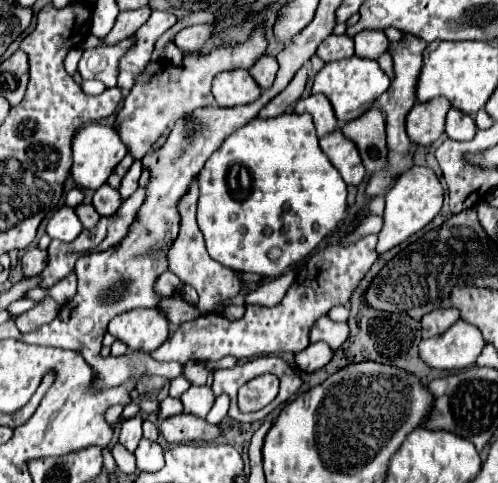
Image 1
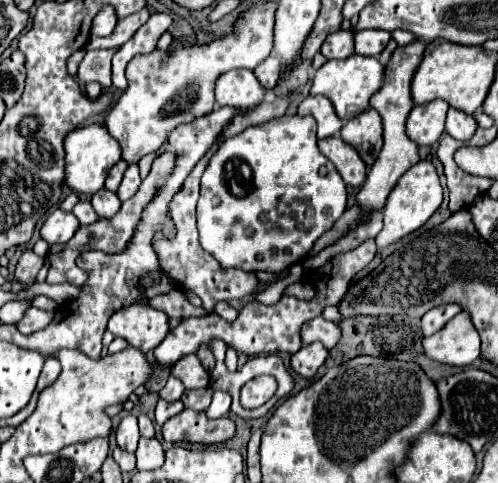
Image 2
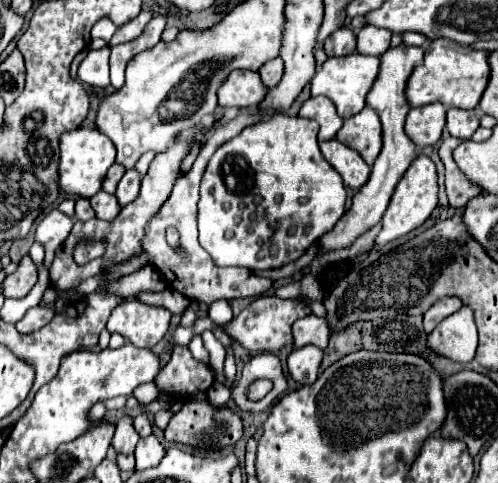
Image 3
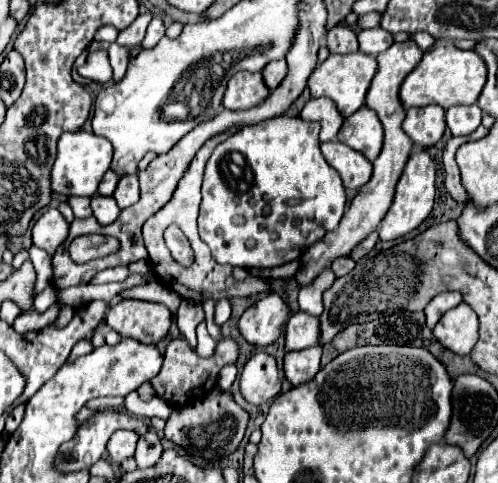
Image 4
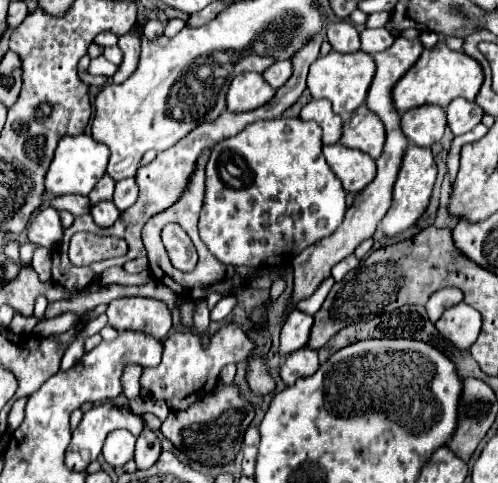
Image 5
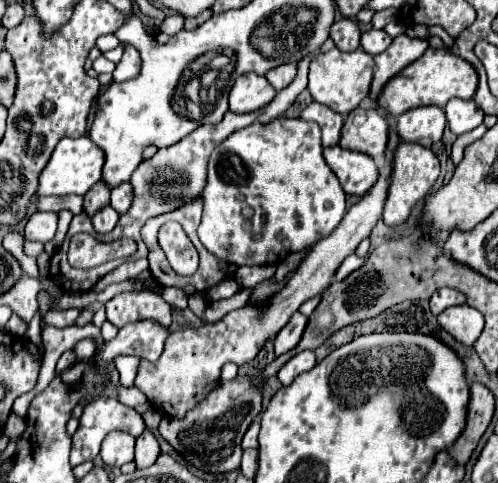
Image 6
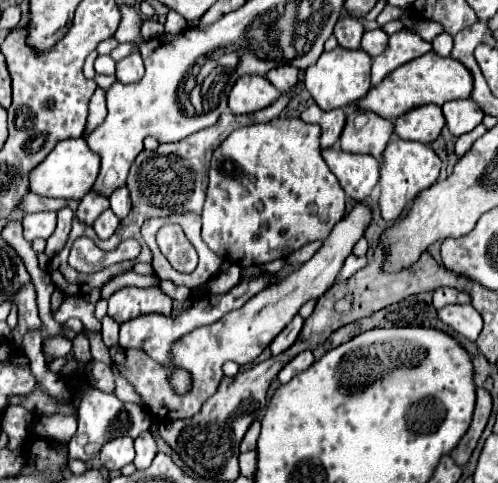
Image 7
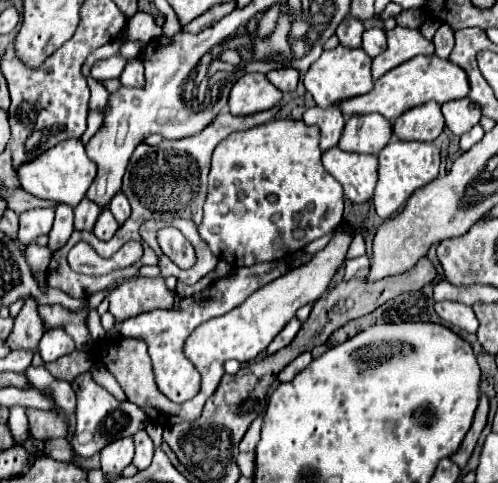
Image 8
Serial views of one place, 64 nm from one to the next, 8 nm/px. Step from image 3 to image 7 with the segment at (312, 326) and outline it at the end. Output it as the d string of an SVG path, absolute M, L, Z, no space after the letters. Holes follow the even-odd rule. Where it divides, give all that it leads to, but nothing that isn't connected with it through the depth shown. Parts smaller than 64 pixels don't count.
M296 314L296 316L292 318L292 322L290 322L290 324L288 324L288 326L286 326L286 328L272 340L270 350L272 350L274 356L286 352L286 350L296 342L296 338L298 338L298 334L300 334L300 330L302 330L302 324L304 324L302 316Z

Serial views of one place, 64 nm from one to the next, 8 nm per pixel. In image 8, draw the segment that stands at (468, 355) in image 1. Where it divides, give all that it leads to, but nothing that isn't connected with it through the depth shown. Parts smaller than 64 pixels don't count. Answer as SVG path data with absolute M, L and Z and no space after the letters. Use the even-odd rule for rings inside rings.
M440 302L434 308L436 308L436 314L444 322L448 322L452 326L458 326L460 330L466 330L470 334L474 334L478 330L478 326L480 326L474 310L470 306L466 306L466 304L460 304L460 302Z

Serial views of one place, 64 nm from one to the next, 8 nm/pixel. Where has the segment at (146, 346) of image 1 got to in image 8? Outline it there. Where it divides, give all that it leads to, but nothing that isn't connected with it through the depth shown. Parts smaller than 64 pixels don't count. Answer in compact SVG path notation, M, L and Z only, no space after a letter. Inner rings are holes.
M132 278L114 288L108 296L110 314L116 322L150 310L168 310L174 306L174 292L170 292L162 278Z

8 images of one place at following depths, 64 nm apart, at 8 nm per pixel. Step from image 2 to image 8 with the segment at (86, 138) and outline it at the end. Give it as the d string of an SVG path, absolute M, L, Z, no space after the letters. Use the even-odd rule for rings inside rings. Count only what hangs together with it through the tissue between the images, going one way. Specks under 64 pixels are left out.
M64 140L56 144L36 160L24 164L24 168L20 168L18 172L18 178L26 192L44 200L56 200L58 204L68 204L72 208L86 196L86 190L92 184L94 176L96 176L96 164L86 156L84 144L80 140Z

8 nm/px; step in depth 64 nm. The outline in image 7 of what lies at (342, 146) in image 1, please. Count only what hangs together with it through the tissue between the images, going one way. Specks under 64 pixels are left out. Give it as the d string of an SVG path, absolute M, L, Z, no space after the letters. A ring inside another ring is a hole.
M338 146L322 150L322 156L350 198L362 202L372 194L380 176L376 158L350 154L340 150Z

